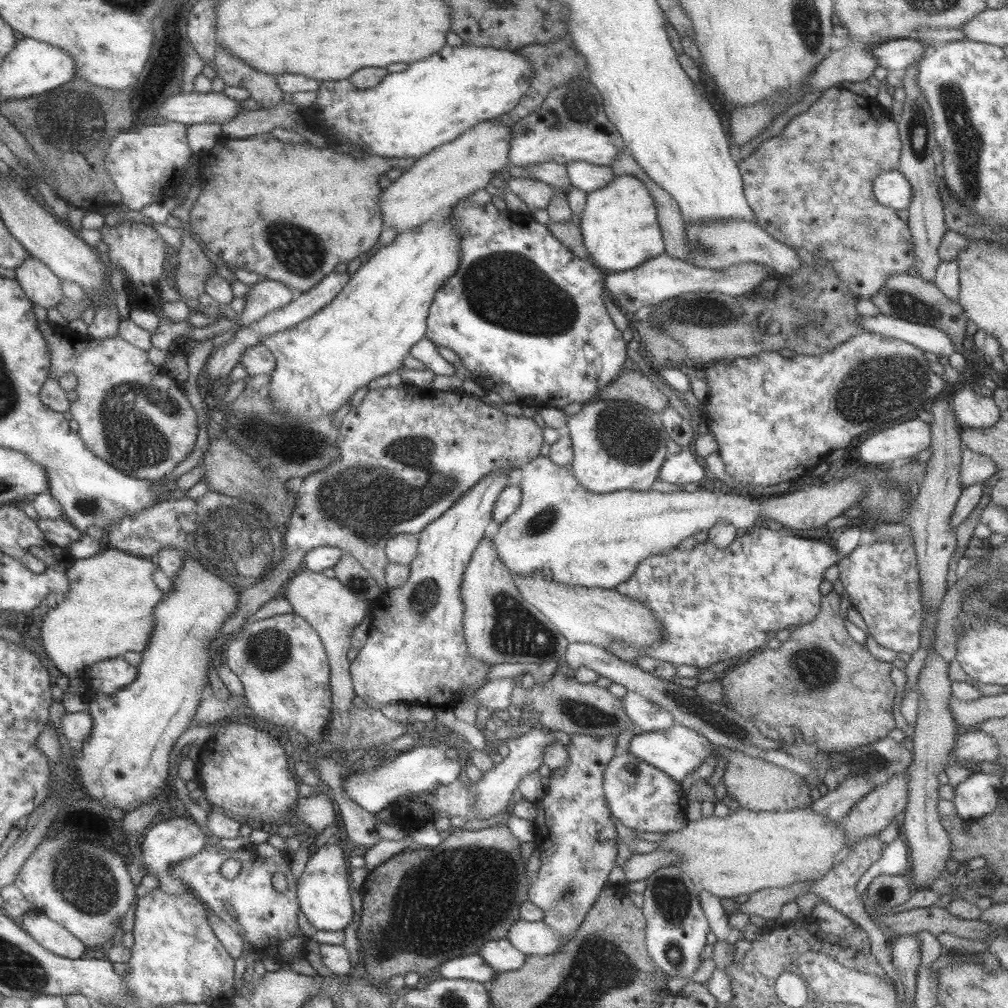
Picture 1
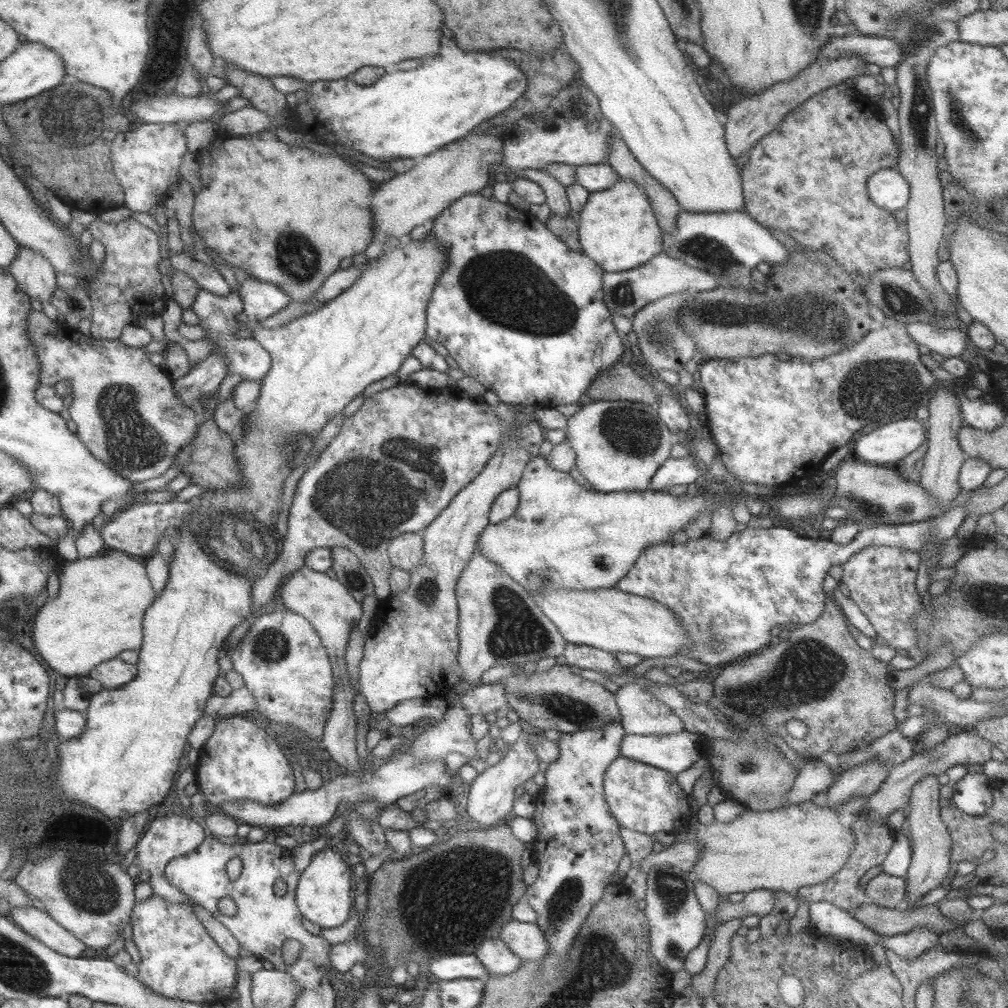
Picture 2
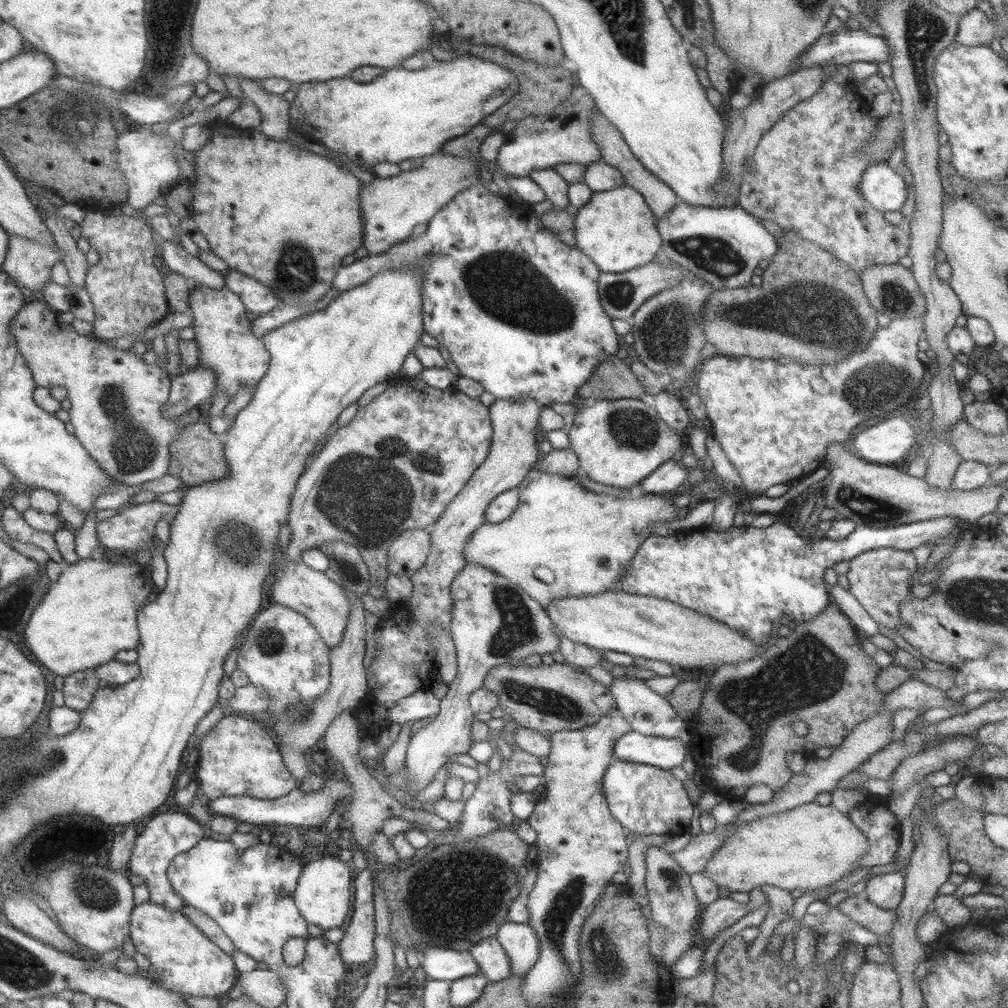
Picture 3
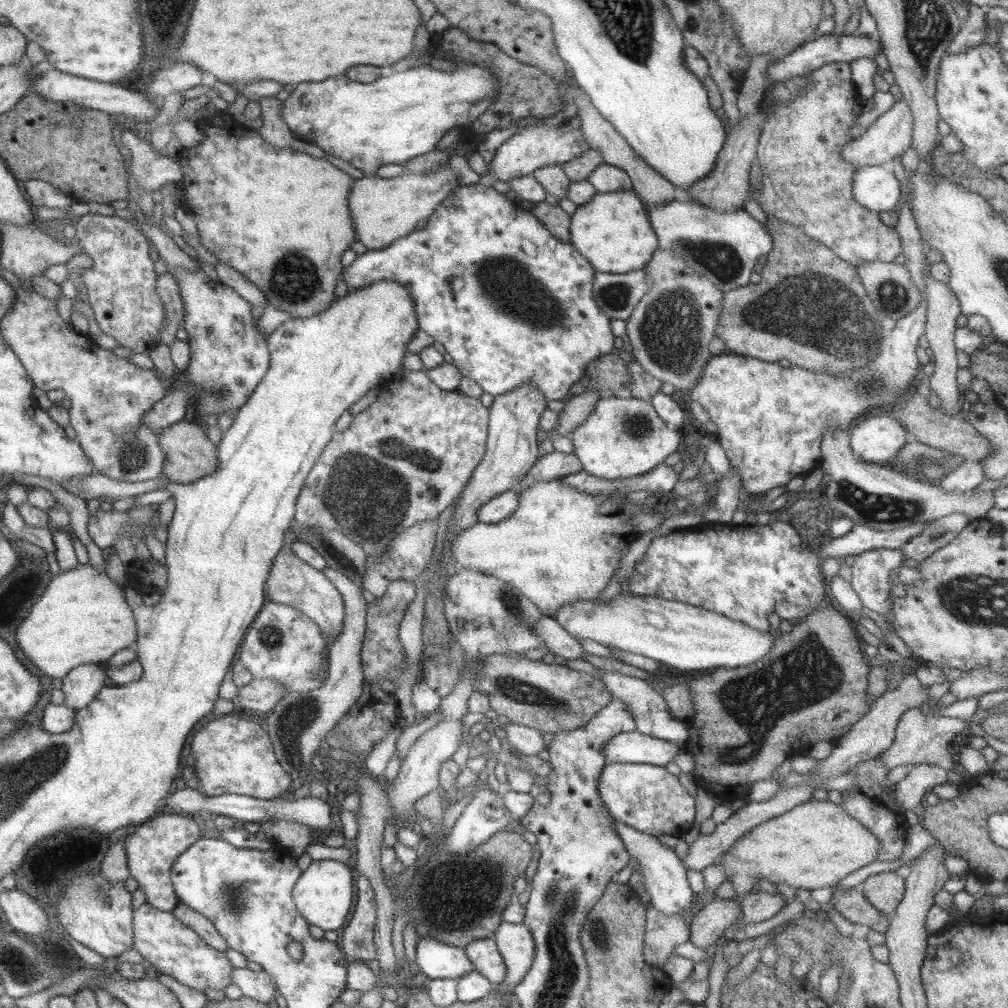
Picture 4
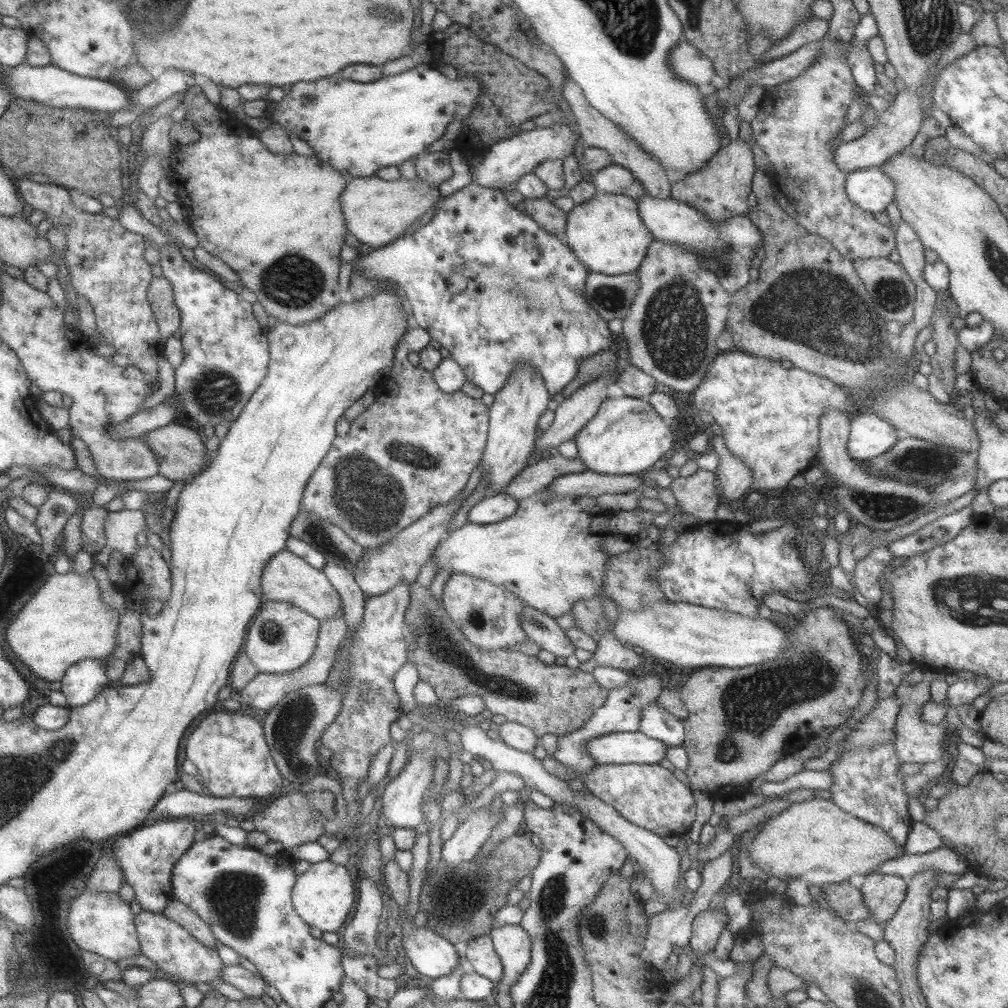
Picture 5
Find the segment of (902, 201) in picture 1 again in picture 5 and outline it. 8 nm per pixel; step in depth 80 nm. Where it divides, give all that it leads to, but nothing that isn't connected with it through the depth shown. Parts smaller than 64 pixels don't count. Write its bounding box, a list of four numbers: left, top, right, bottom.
[844,167,894,214]

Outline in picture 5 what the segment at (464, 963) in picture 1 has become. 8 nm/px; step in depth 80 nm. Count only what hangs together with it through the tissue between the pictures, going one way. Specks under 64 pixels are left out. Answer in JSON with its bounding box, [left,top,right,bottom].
[399,917,461,979]

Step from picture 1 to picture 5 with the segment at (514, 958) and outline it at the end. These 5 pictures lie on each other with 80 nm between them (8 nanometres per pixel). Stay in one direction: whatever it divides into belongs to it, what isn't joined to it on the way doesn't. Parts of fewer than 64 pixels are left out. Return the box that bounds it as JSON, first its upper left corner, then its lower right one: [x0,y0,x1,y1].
[461,934,502,983]

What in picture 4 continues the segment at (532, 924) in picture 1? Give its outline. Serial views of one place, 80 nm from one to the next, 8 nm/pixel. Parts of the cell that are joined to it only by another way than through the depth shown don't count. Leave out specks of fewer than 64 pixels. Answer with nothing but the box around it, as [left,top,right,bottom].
[493,921,534,996]

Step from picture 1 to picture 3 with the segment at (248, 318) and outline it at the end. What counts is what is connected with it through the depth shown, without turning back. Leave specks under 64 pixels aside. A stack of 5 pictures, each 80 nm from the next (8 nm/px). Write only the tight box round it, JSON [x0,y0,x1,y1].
[223,269,281,316]

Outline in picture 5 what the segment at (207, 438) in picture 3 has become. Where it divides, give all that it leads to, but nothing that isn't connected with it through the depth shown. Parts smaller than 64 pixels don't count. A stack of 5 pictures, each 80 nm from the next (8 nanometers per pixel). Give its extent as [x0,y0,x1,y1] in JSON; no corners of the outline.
[143,420,205,482]

